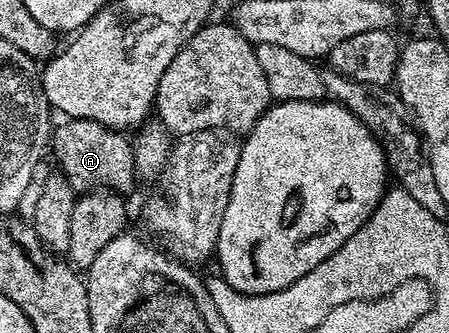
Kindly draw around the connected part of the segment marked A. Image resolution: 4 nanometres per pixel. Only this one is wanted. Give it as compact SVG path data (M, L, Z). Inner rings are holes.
M71 118L63 121L64 125L57 127L52 133L50 141L51 155L56 155L60 159L59 171L67 180L70 181L77 193L83 194L91 192L94 188L109 188L111 192L119 194L128 194L128 191L135 186L138 181L138 173L136 171L136 163L134 162L134 154L132 153L133 143L128 140L123 131L107 128L102 126L102 122L94 122L93 120L73 120Z

